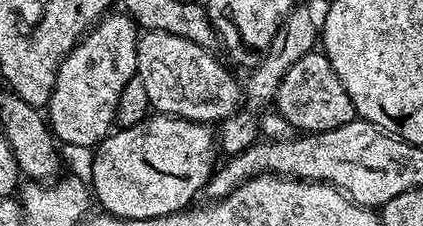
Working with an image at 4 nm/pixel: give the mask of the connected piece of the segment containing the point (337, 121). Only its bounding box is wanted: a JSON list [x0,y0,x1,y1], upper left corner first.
[274,51,358,134]

